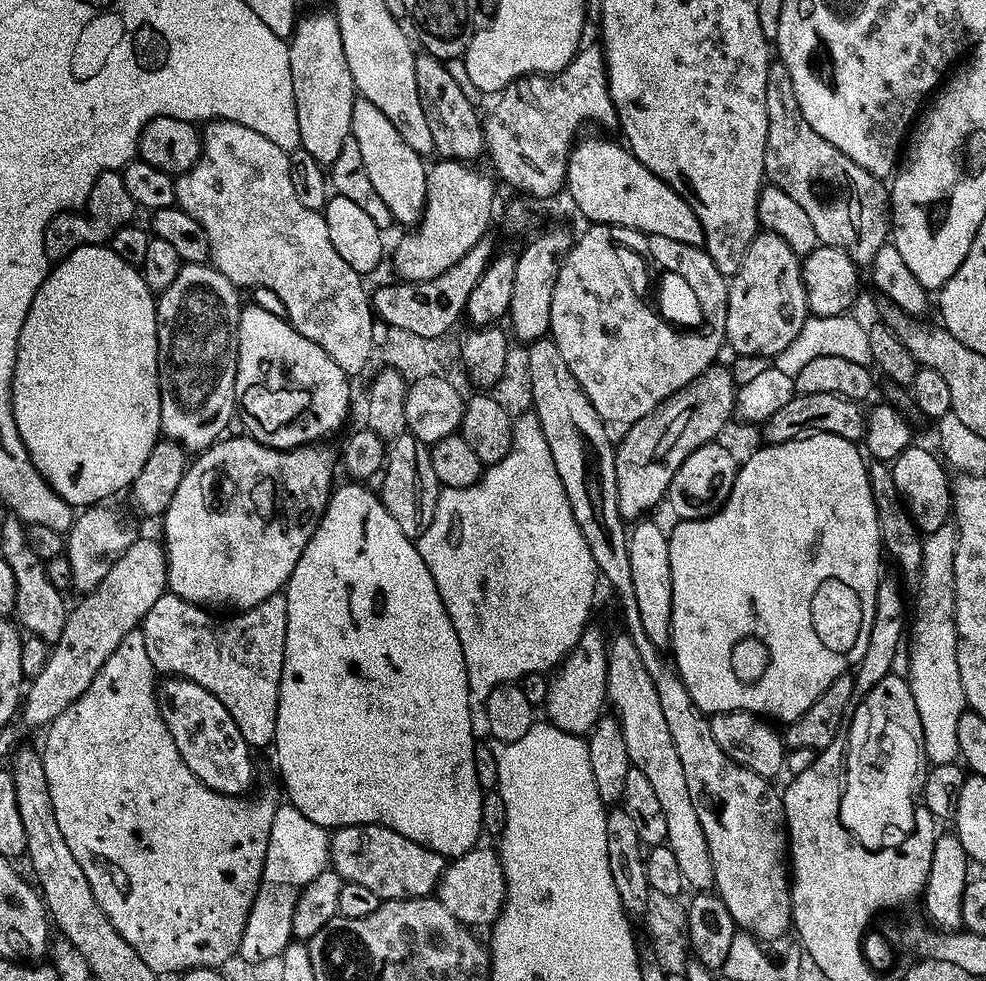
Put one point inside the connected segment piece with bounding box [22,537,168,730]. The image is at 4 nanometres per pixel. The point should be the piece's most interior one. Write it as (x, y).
(100, 623)

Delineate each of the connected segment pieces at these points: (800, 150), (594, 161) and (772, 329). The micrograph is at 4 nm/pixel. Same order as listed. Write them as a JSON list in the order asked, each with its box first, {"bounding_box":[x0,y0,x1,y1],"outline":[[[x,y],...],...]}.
[{"bounding_box":[764,62,890,266],"outline":[[[772,62],[768,65],[768,81],[766,82],[766,114],[768,115],[768,141],[766,142],[766,154],[764,155],[764,170],[770,177],[779,191],[785,192],[790,198],[794,198],[802,206],[802,210],[806,210],[810,222],[814,222],[814,229],[817,230],[820,244],[824,246],[832,246],[837,243],[836,240],[841,236],[842,239],[848,240],[846,247],[852,259],[861,266],[871,265],[876,259],[876,255],[882,251],[890,240],[890,196],[886,191],[885,185],[876,177],[871,176],[866,170],[862,170],[862,166],[858,166],[850,158],[846,158],[846,154],[842,154],[842,150],[838,150],[834,146],[830,146],[830,142],[826,142],[826,138],[822,138],[822,134],[818,134],[814,130],[814,126],[810,126],[810,122],[806,122],[806,114],[802,114],[802,106],[798,106],[798,94],[794,94],[794,78],[790,78],[790,70],[786,70],[786,66],[779,62]]]},{"bounding_box":[566,139,704,248],"outline":[[[581,139],[572,149],[566,192],[572,195],[581,214],[596,226],[611,226],[616,230],[633,228],[645,232],[648,238],[670,238],[670,242],[704,248],[704,231],[698,214],[694,214],[692,207],[667,182],[658,179],[620,144],[612,140]]]},{"bounding_box":[726,231,810,357],"outline":[[[761,231],[748,247],[738,274],[731,277],[728,290],[728,317],[726,318],[727,347],[740,356],[778,357],[802,332],[810,317],[808,288],[804,284],[804,270],[801,257],[790,250],[790,246],[778,234]]]}]

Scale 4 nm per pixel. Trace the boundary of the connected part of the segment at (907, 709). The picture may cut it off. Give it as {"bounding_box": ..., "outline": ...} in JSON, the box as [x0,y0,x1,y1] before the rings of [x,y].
{"bounding_box":[840,674,922,850],"outline":[[[899,674],[882,678],[868,696],[859,701],[854,715],[850,720],[852,733],[846,743],[846,771],[842,776],[844,794],[840,801],[840,822],[843,824],[852,839],[863,848],[869,850],[883,850],[900,848],[906,842],[916,826],[917,805],[912,804],[912,799],[917,799],[918,782],[921,779],[920,760],[922,764],[922,718],[918,714],[918,702],[914,702],[912,685]]]}

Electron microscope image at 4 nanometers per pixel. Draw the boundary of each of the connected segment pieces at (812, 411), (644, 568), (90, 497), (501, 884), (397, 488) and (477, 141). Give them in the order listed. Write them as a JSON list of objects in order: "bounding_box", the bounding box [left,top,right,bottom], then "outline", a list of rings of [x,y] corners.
[{"bounding_box":[762,394,868,445],"outline":[[[797,394],[788,406],[770,417],[762,425],[765,445],[785,444],[805,440],[811,436],[837,436],[853,442],[860,442],[868,434],[868,417],[859,403],[836,394]]]},{"bounding_box":[628,518,672,646],"outline":[[[644,518],[631,529],[628,538],[630,566],[634,574],[634,598],[638,598],[638,614],[642,614],[642,626],[646,626],[646,634],[650,634],[650,642],[664,646],[672,638],[672,567],[670,566],[669,537],[654,521]]]},{"bounding_box":[12,246,162,510],"outline":[[[97,246],[79,248],[65,260],[59,261],[49,271],[46,282],[38,290],[34,302],[30,306],[30,314],[26,318],[26,326],[22,326],[22,338],[18,346],[16,359],[16,380],[12,384],[12,409],[16,414],[18,430],[28,451],[29,458],[42,474],[42,478],[65,500],[77,510],[87,510],[93,506],[103,505],[111,496],[124,492],[135,485],[142,474],[146,462],[150,462],[150,454],[162,436],[160,419],[160,347],[158,346],[158,321],[156,320],[157,297],[152,294],[144,281],[144,273],[135,264],[127,264],[111,247]]]},{"bounding_box":[438,846,508,929],"outline":[[[477,846],[465,856],[453,859],[447,865],[438,889],[438,899],[446,906],[446,910],[450,910],[450,914],[464,925],[477,929],[493,927],[508,906],[508,879],[504,864],[495,847],[484,847]]]},{"bounding_box":[382,434,442,542],"outline":[[[411,434],[398,438],[388,453],[386,467],[382,473],[383,480],[382,499],[386,510],[394,514],[394,522],[398,522],[398,527],[402,529],[402,534],[406,534],[408,540],[419,542],[434,522],[442,491],[441,482],[434,474],[434,462],[429,445]]]},{"bounding_box":[416,52,486,163],"outline":[[[424,52],[417,57],[416,66],[419,96],[434,137],[435,153],[444,160],[475,163],[473,161],[486,150],[484,124],[476,112],[477,107],[466,98],[455,73],[449,71],[443,61]]]}]

